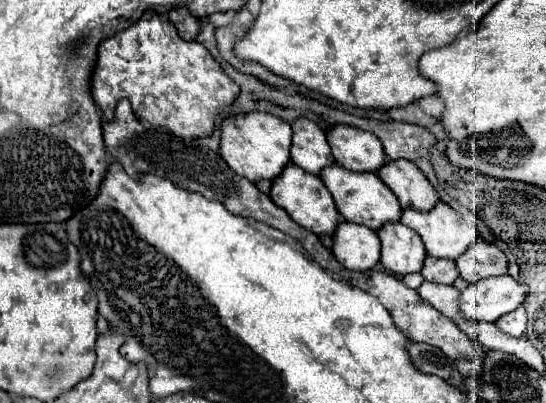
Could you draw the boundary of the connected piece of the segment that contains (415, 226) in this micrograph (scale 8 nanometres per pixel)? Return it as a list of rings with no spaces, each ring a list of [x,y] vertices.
[[[442,200],[432,210],[428,210],[428,212],[420,212],[420,210],[414,210],[414,208],[402,210],[400,222],[406,224],[406,226],[410,226],[412,230],[416,230],[420,234],[420,238],[422,238],[422,242],[426,246],[428,256],[434,256],[434,258],[456,260],[478,238],[476,226],[470,220],[466,220],[466,216],[462,216],[460,212],[456,212],[452,206],[448,206]]]

